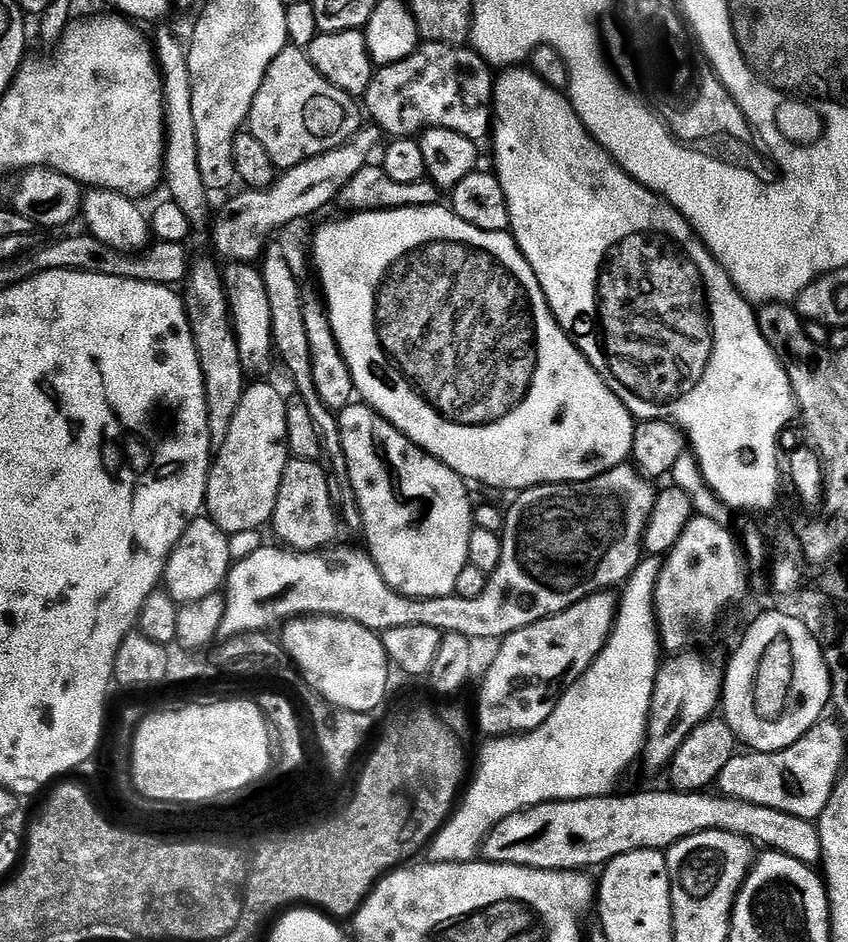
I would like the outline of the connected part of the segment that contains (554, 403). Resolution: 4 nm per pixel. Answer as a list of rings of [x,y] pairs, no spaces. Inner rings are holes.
[[[448,206],[391,208],[389,212],[352,214],[347,219],[345,224],[328,224],[321,232],[319,229],[315,233],[314,262],[316,260],[320,278],[324,282],[322,295],[328,305],[332,329],[363,403],[388,420],[419,448],[463,476],[465,481],[476,480],[477,485],[502,488],[512,494],[519,494],[525,488],[537,488],[540,484],[580,484],[583,480],[593,480],[631,457],[634,427],[632,413],[592,369],[588,359],[576,349],[572,338],[560,329],[534,270],[508,232],[478,230],[478,226],[462,222],[462,218],[458,218]],[[428,240],[452,240],[452,256],[408,256],[412,248],[420,248],[420,244],[428,244]],[[380,276],[384,276],[384,296],[380,296],[384,304],[372,304],[372,296],[376,296],[376,284],[380,284]],[[520,280],[532,280],[532,304],[516,304],[516,284],[520,284]],[[504,284],[512,288],[512,296],[508,296],[508,300],[504,300],[504,292],[500,292]]]

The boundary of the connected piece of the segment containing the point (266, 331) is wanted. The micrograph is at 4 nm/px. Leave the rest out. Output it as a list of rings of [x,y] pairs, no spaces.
[[[233,261],[222,270],[224,292],[239,346],[239,358],[245,371],[267,373],[274,360],[270,302],[261,271],[251,263]]]

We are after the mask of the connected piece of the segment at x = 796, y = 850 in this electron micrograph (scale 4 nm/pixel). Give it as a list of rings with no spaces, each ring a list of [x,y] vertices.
[[[665,790],[665,792],[632,792],[629,796],[616,796],[617,794],[609,794],[607,796],[587,796],[581,800],[548,800],[544,804],[535,804],[529,808],[523,808],[520,812],[510,814],[506,818],[502,818],[496,826],[494,826],[482,845],[482,856],[487,863],[490,864],[517,864],[523,868],[545,868],[546,870],[554,870],[555,872],[563,872],[565,870],[592,870],[595,864],[599,866],[607,865],[609,860],[618,858],[622,854],[630,854],[638,850],[646,850],[647,848],[655,848],[657,850],[667,850],[673,844],[677,844],[679,840],[685,840],[688,836],[693,836],[699,832],[729,832],[735,836],[741,836],[743,840],[751,840],[753,845],[759,846],[761,849],[781,852],[790,858],[794,858],[798,862],[809,866],[817,865],[820,859],[820,829],[813,821],[803,820],[794,814],[786,814],[786,810],[774,810],[770,806],[758,806],[754,802],[746,802],[737,796],[726,796],[723,794],[715,794],[711,796],[711,791],[702,792],[674,792]]]

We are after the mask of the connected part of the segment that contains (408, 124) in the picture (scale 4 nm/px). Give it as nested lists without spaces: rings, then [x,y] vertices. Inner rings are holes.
[[[421,43],[402,62],[377,67],[362,98],[363,107],[372,115],[371,123],[388,138],[416,138],[430,128],[462,134],[468,140],[487,141],[492,126],[493,69],[471,47],[451,48],[449,44]]]

